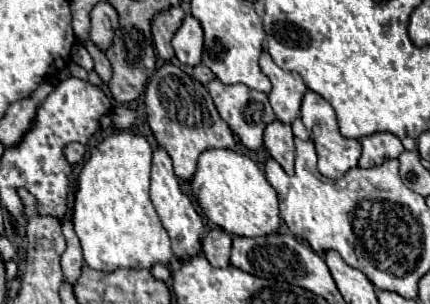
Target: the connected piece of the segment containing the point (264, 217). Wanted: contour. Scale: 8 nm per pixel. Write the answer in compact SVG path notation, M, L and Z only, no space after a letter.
M209 149L199 157L197 173L191 181L193 195L197 197L203 213L217 227L229 235L263 237L273 235L281 227L279 195L265 179L263 171L245 155L225 149Z

